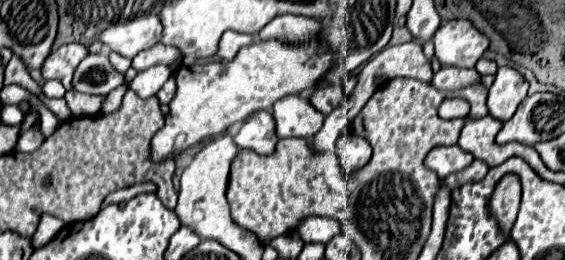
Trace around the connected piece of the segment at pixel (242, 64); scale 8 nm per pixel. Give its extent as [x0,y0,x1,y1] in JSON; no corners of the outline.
[150,41,334,163]

